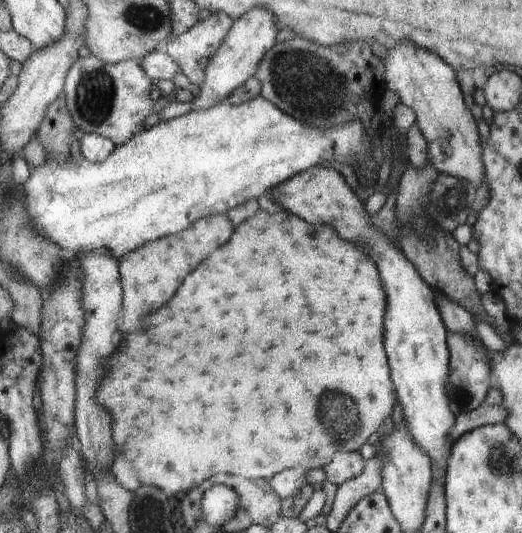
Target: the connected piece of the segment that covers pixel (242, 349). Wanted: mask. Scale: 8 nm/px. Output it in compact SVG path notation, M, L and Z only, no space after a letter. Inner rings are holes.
M259 208L252 217L248 217L238 225L238 235L234 235L234 239L230 239L230 243L226 243L226 247L222 247L218 255L214 253L210 259L206 259L202 267L198 267L198 271L192 271L184 279L182 291L178 291L166 307L160 307L158 311L152 313L150 347L148 347L148 331L140 335L130 335L126 347L122 347L120 353L114 355L114 359L110 359L110 375L106 379L106 385L102 387L104 391L100 389L98 403L110 407L114 415L113 443L116 443L114 452L116 449L122 449L124 457L132 461L134 469L140 475L141 485L152 485L173 500L180 491L188 492L194 489L200 483L206 482L206 479L214 473L268 481L285 470L324 468L333 462L339 452L359 452L364 443L368 444L370 436L378 432L385 420L392 416L392 409L396 404L392 383L388 383L388 359L384 351L384 315L387 305L384 291L376 263L364 251L363 245L342 239L330 225L310 225L291 214L286 219L286 212L283 211L272 215L272 261L270 261L270 213ZM286 251L290 261L288 279L286 279ZM326 397L331 399L332 404L326 412L326 417L322 418L322 399Z

